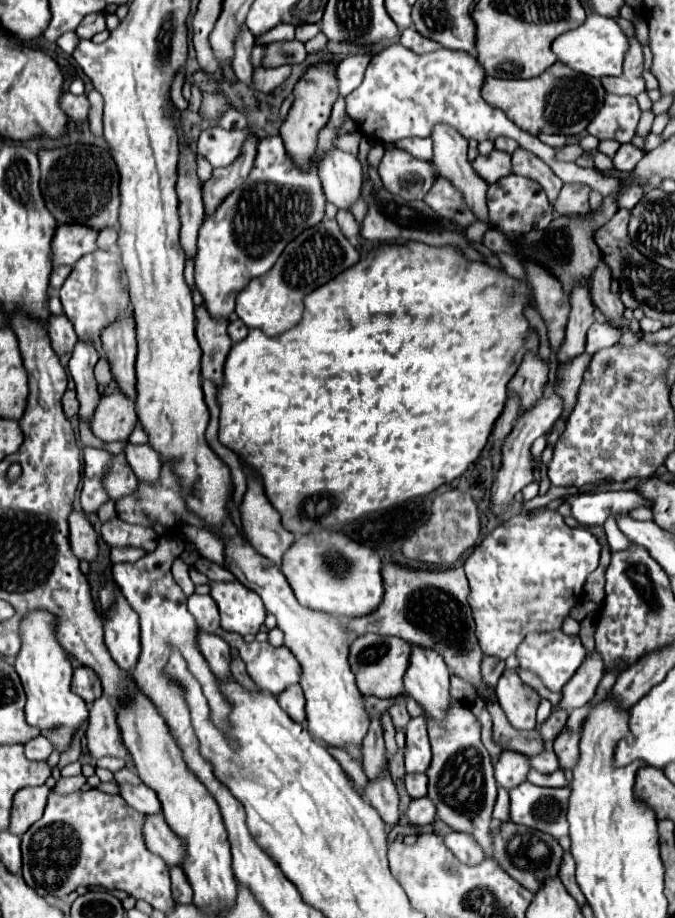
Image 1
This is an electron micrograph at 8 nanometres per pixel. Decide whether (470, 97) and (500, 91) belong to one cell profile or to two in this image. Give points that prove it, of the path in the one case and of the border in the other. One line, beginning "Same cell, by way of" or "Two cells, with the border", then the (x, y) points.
Two cells, with the border (487, 76), (481, 90), (481, 96), (484, 98), (484, 101), (487, 101), (488, 105), (503, 111), (506, 117), (520, 129), (537, 136)

